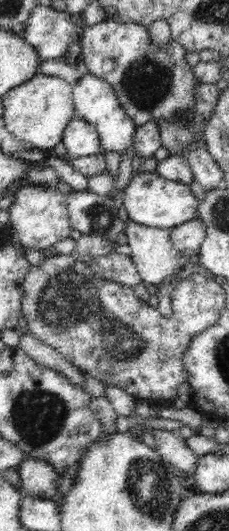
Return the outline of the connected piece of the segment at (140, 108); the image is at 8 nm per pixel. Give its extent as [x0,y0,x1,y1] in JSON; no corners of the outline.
[80,17,198,126]

